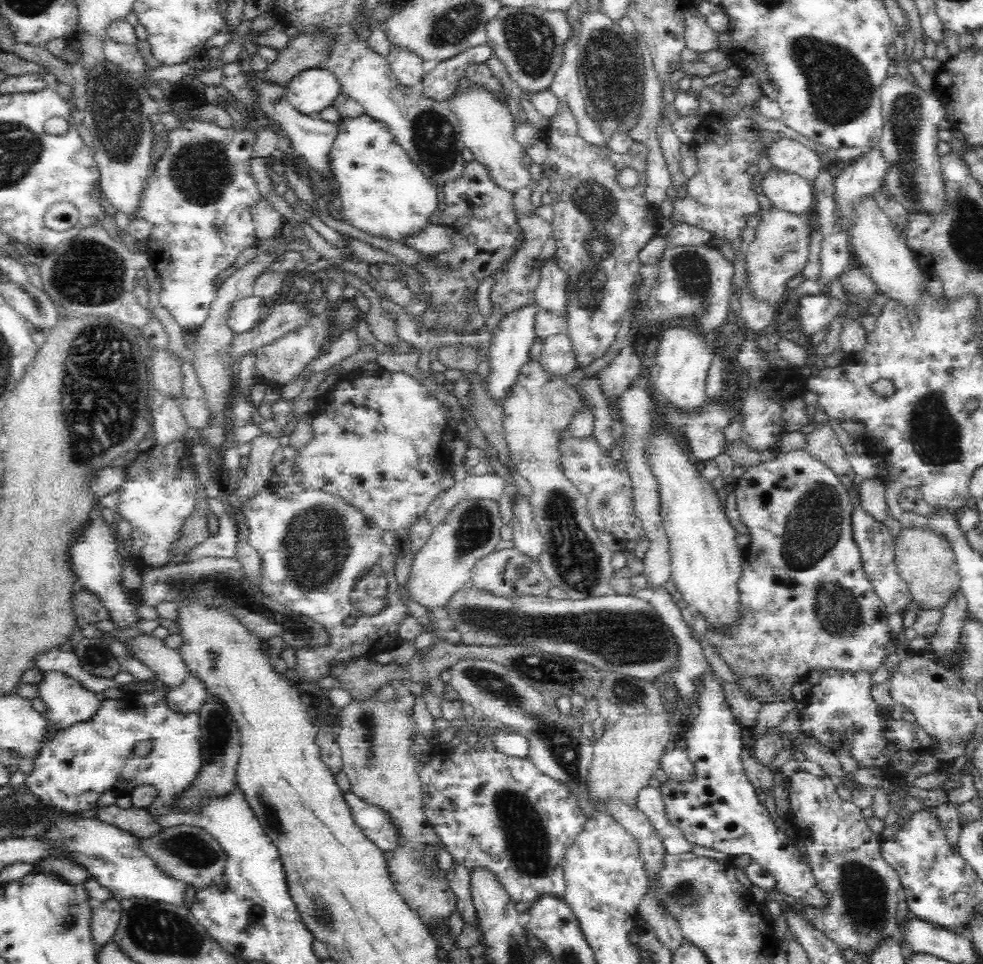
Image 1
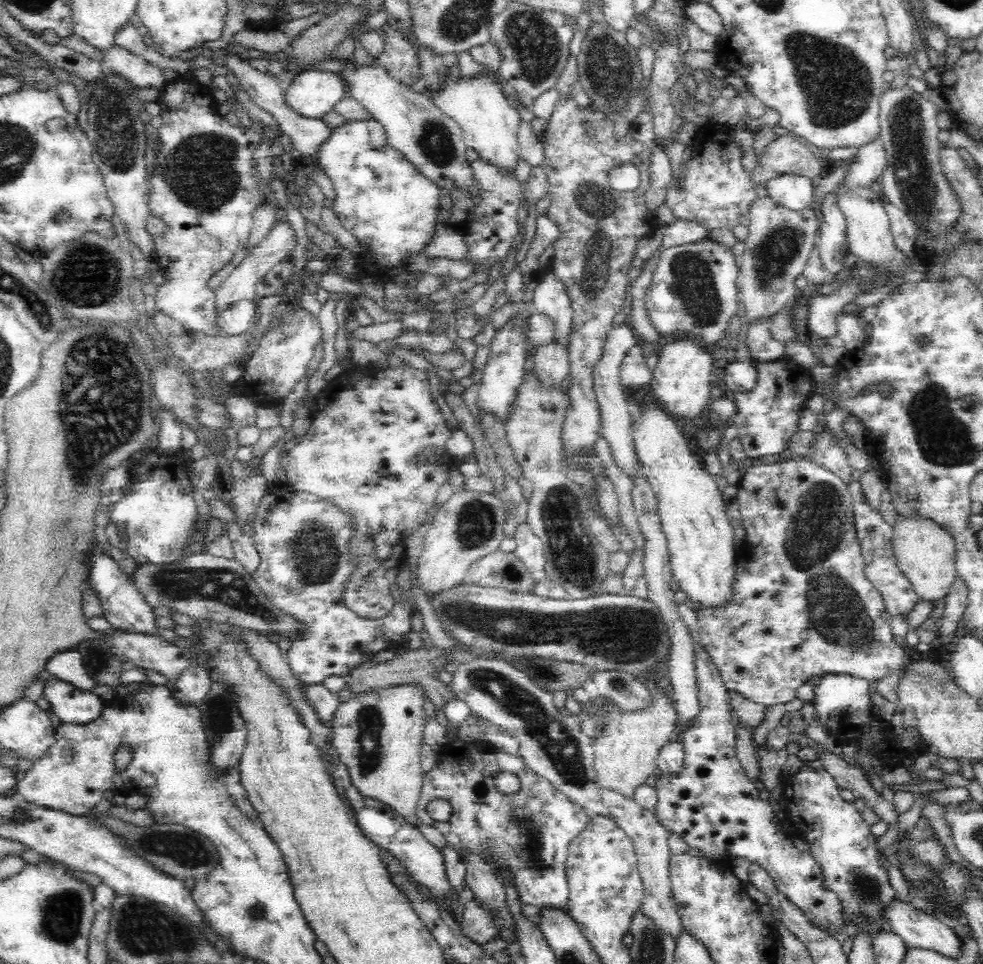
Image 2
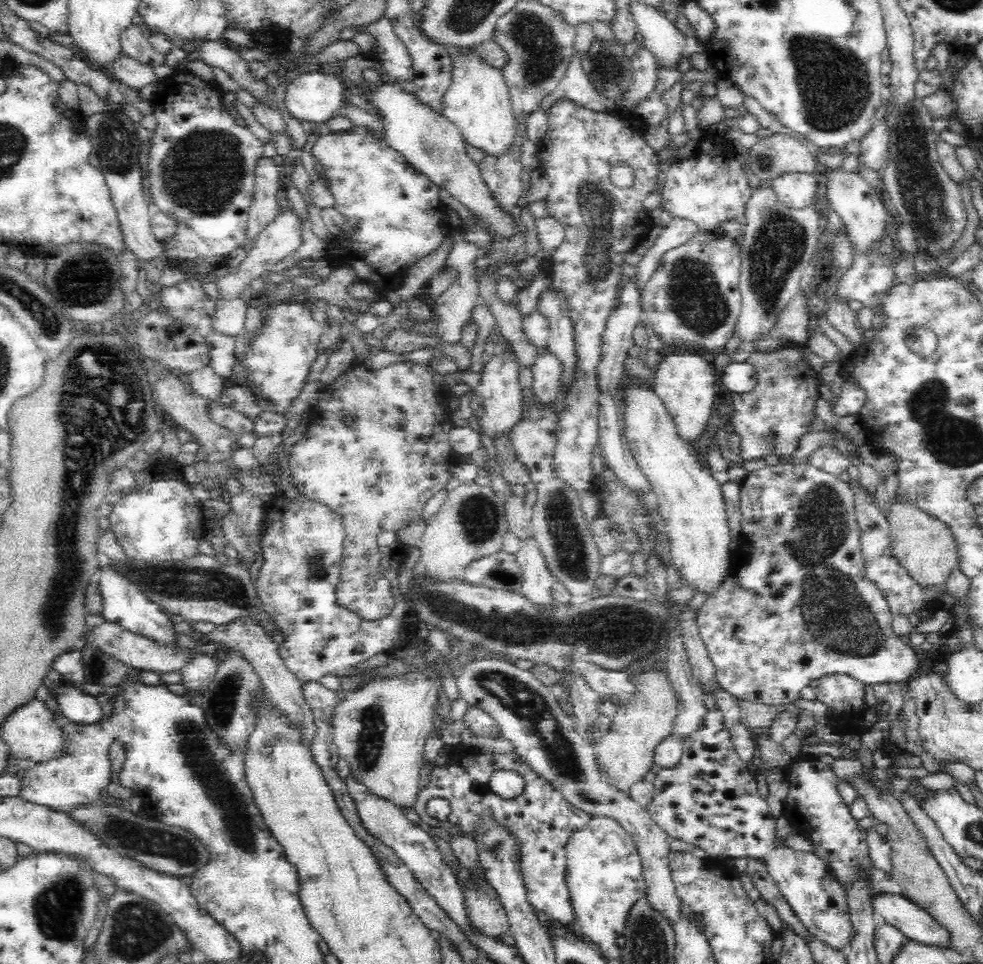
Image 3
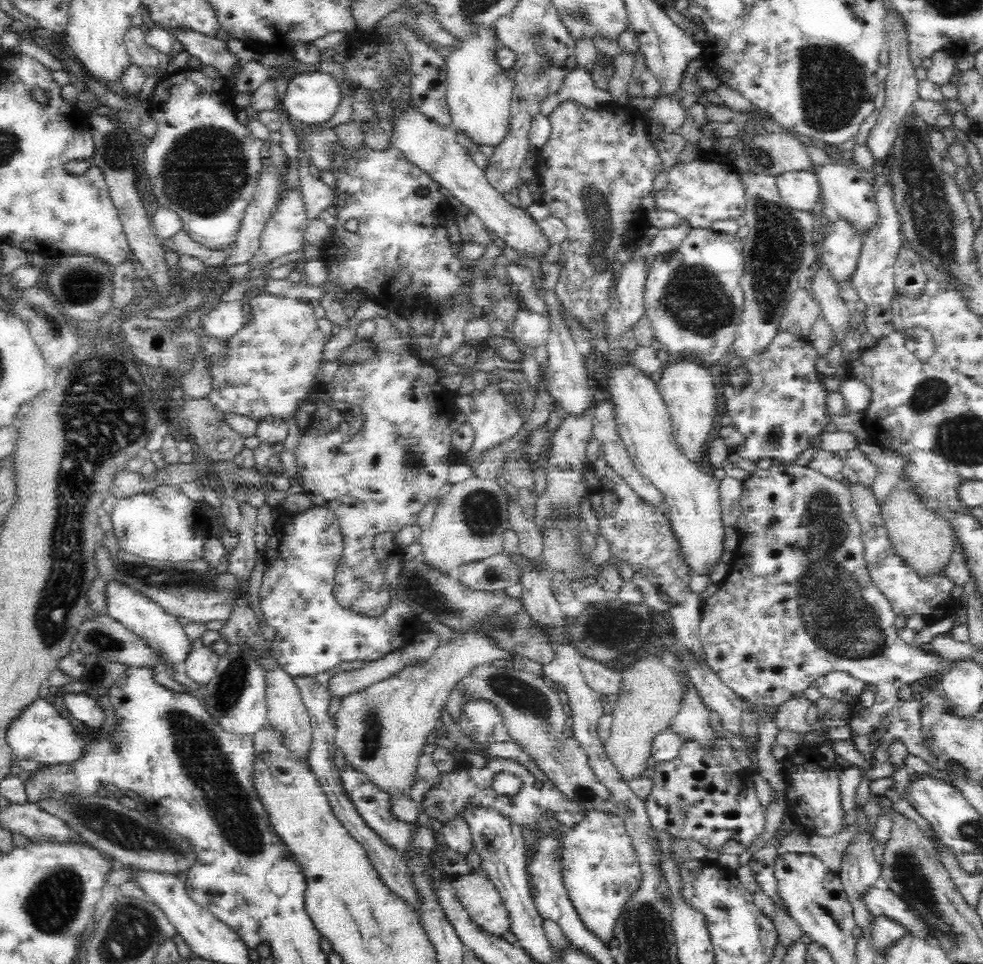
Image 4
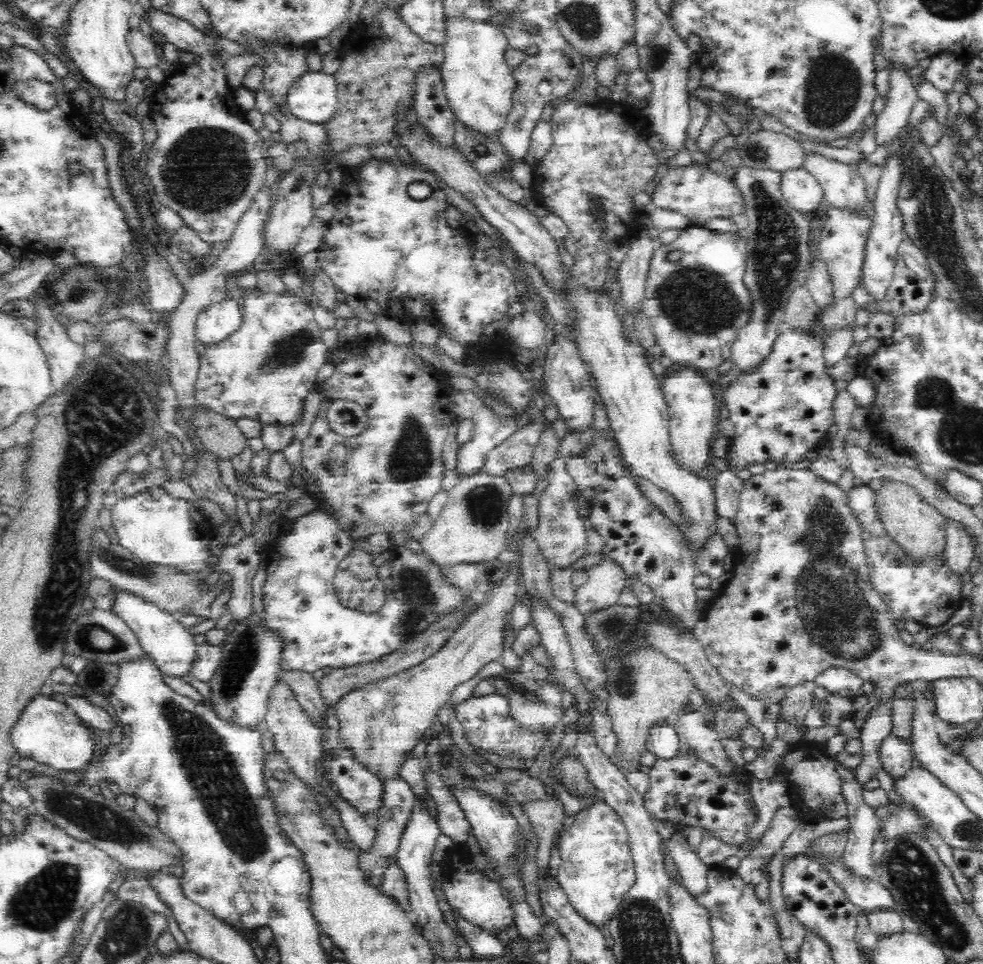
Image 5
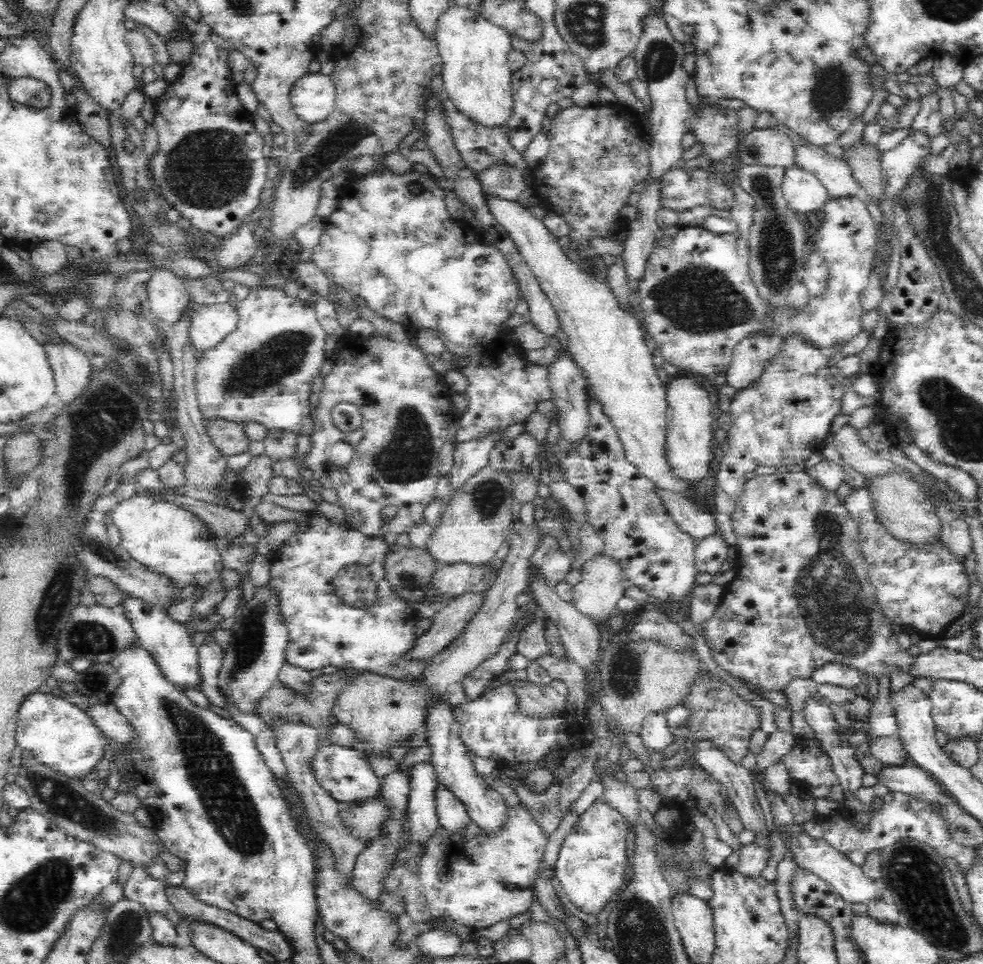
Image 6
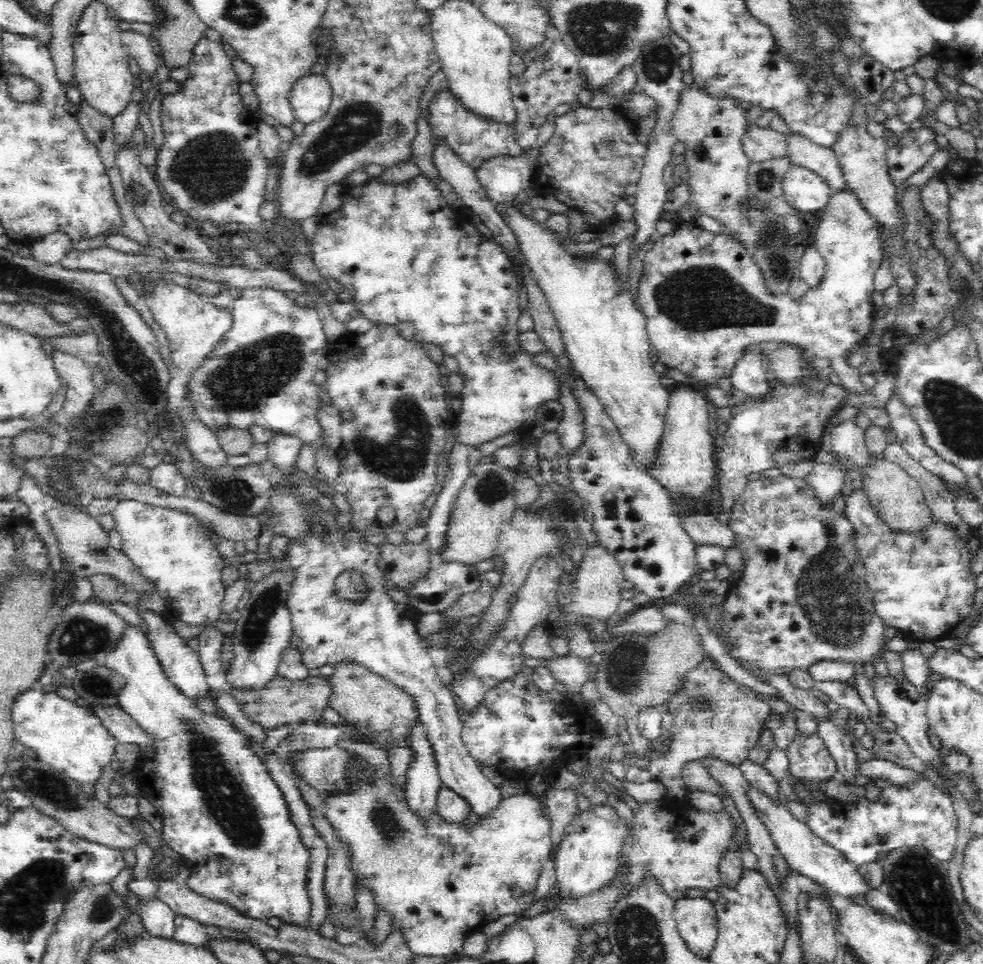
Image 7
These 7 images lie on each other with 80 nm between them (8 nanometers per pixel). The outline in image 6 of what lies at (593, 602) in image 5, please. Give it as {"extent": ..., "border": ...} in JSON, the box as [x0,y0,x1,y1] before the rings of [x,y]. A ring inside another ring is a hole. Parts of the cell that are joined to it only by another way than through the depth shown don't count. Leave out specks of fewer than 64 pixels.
{"extent":[571,551,626,624],"border":[[[603,551],[598,552],[581,567],[582,578],[573,586],[573,599],[571,605],[584,616],[591,618],[595,623],[601,624],[614,614],[618,601],[624,596],[625,590],[622,582],[626,576],[617,560],[605,555]]]}

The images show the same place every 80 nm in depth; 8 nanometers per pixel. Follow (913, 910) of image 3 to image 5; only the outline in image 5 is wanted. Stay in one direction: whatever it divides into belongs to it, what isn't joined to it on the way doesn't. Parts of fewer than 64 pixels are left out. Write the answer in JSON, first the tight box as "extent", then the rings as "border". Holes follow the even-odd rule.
{"extent":[803,848,895,914],"border":[[[820,848],[812,850],[803,850],[806,859],[816,863],[819,868],[836,883],[836,886],[842,890],[846,898],[858,909],[866,914],[872,909],[895,909],[893,898],[890,892],[884,888],[880,882],[875,882],[870,877],[858,875],[854,869],[846,866],[840,858],[830,858],[824,856]]]}

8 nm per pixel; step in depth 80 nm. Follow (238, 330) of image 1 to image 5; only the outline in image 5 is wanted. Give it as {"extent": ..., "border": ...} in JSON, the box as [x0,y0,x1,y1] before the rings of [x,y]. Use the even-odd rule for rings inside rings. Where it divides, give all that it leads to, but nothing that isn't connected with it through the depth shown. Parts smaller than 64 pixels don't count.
{"extent":[195,298,242,347],"border":[[[237,298],[225,299],[210,306],[206,306],[198,314],[195,324],[195,337],[206,347],[218,344],[228,338],[242,322],[242,314]]]}

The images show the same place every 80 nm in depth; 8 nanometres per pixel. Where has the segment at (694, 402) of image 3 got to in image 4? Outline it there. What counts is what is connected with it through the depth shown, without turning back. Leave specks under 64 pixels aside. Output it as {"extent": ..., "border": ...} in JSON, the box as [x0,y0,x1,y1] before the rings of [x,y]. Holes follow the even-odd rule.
{"extent":[657,360,716,463],"border":[[[694,360],[671,362],[664,368],[657,388],[664,399],[671,416],[672,436],[680,452],[690,462],[700,463],[707,454],[704,444],[714,426],[716,415],[716,393],[713,379],[707,369]]]}

